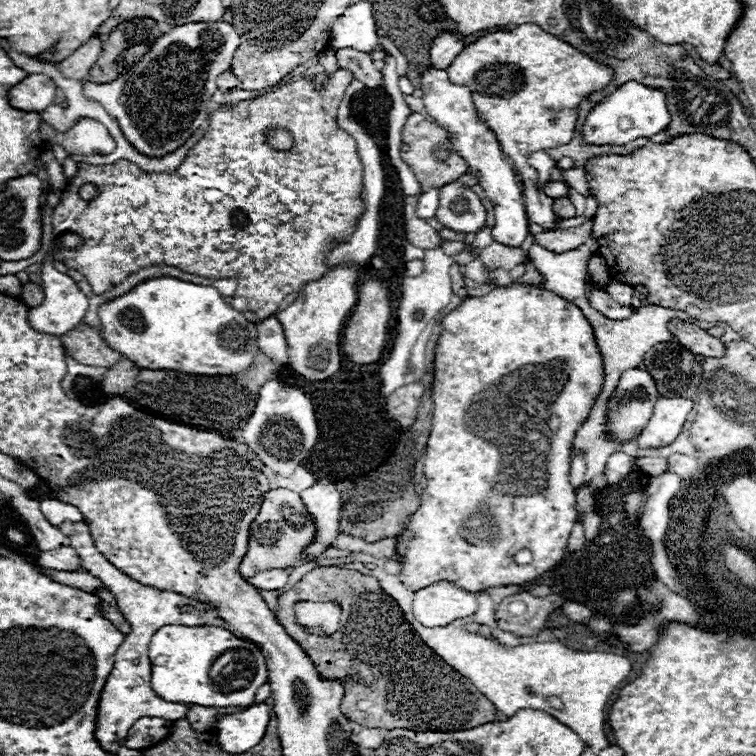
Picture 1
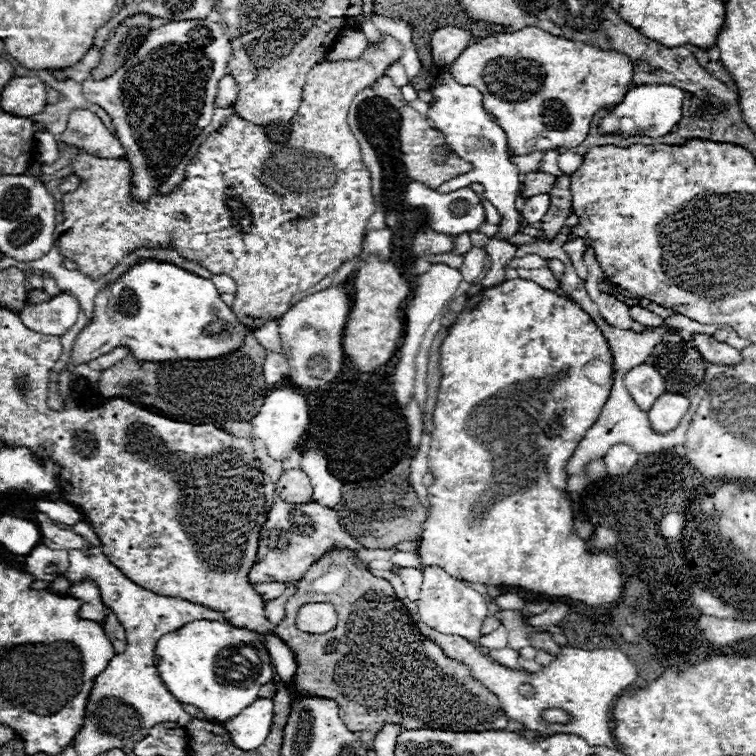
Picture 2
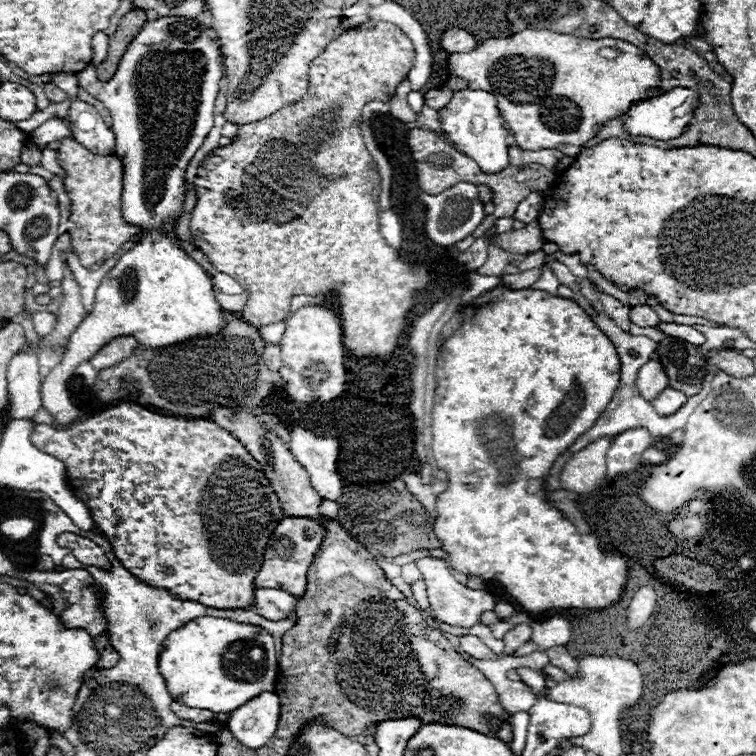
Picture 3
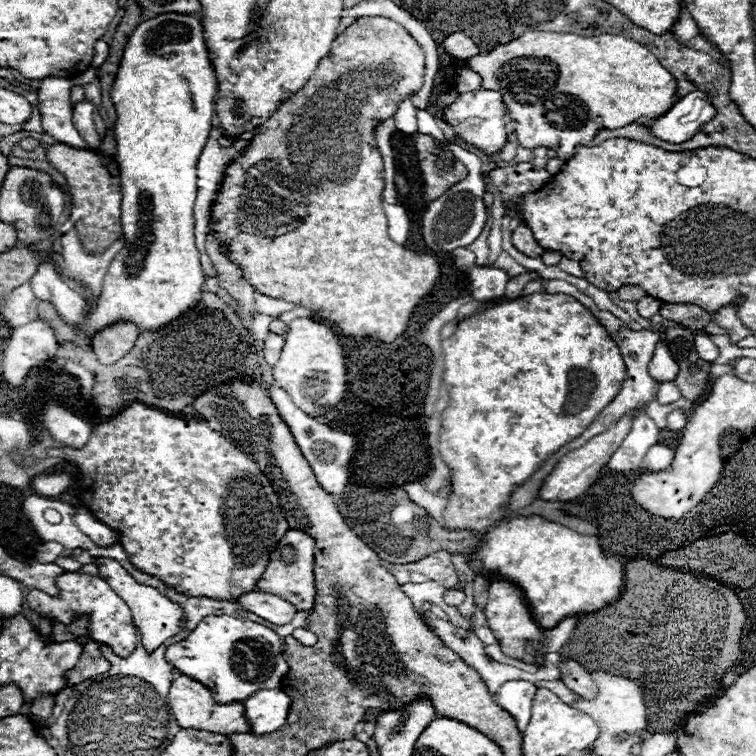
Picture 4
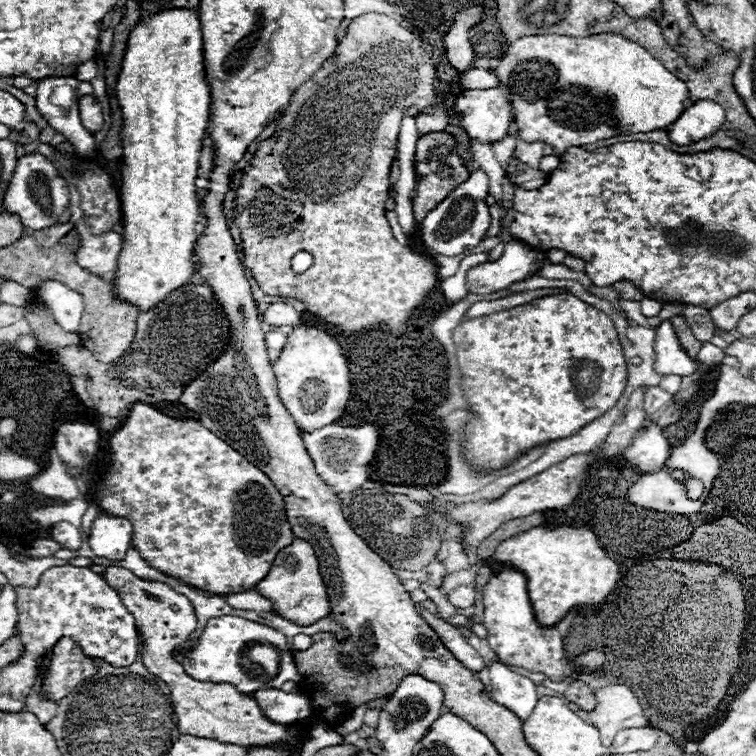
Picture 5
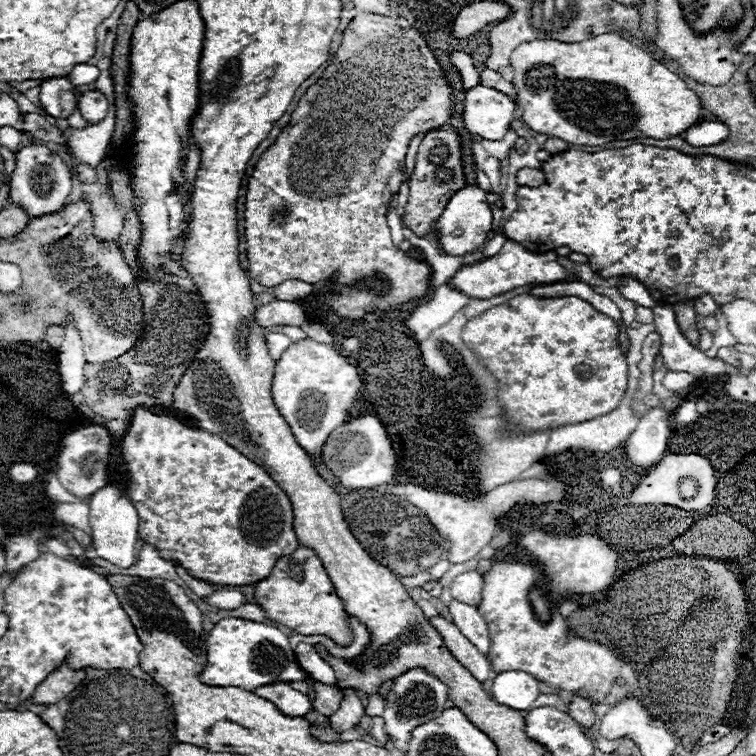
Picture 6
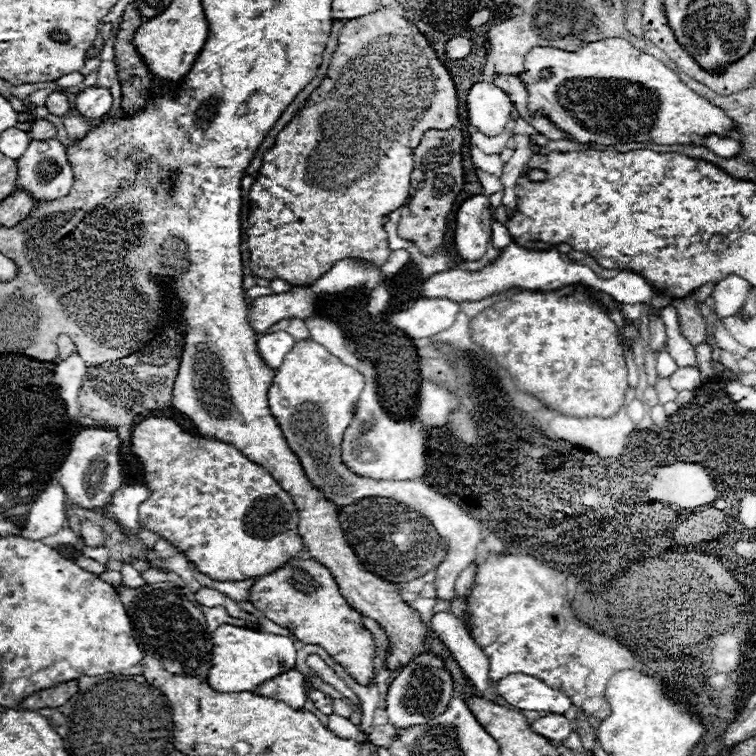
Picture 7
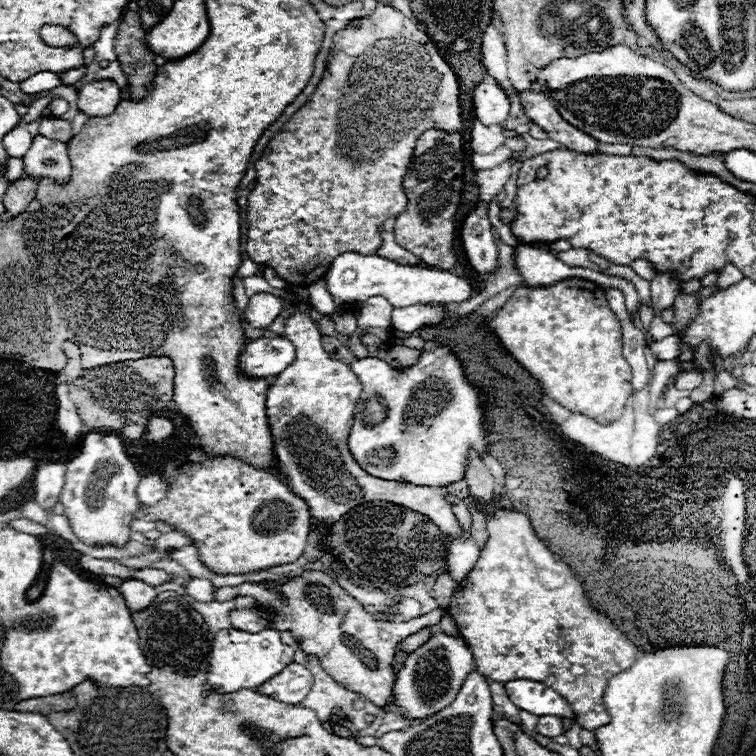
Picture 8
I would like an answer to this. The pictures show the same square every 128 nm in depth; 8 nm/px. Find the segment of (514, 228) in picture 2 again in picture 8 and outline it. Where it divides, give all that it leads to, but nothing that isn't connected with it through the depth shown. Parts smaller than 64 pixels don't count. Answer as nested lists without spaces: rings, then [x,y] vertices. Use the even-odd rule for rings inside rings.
[[[484,82],[478,84],[474,88],[472,104],[474,104],[474,116],[484,126],[506,122],[510,112],[510,100],[498,84],[484,84]]]

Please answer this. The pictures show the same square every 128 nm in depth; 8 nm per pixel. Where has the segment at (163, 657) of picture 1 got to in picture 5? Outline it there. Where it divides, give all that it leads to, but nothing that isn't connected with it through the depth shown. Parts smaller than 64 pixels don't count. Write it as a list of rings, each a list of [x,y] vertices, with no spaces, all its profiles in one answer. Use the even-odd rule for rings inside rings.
[[[218,616],[218,618],[210,618],[206,622],[206,628],[202,630],[198,642],[194,644],[194,648],[190,652],[184,654],[182,666],[186,670],[188,676],[202,680],[202,682],[228,682],[232,686],[236,686],[238,692],[242,694],[252,694],[254,690],[262,690],[266,686],[282,686],[284,682],[292,680],[292,682],[300,682],[302,676],[298,674],[290,648],[286,644],[286,636],[266,624],[258,624],[240,616]],[[252,644],[272,644],[278,648],[280,654],[280,668],[278,674],[274,678],[266,676],[264,668],[252,660],[240,660],[242,652],[252,646]]]

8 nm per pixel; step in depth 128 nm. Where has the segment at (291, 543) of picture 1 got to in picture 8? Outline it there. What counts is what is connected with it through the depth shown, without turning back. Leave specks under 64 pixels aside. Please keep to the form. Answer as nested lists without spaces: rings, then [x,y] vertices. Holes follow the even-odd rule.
[[[320,570],[304,572],[302,576],[290,578],[280,586],[276,582],[238,584],[216,588],[214,592],[214,598],[218,602],[236,596],[252,596],[260,604],[260,612],[270,620],[272,628],[280,632],[288,630],[290,634],[294,634],[304,652],[316,654],[322,662],[322,668],[330,672],[336,682],[356,694],[362,694],[376,706],[386,706],[392,698],[392,658],[396,644],[422,628],[436,626],[444,612],[442,608],[438,608],[416,620],[376,622],[372,614],[368,614],[352,596],[348,596],[332,576]]]

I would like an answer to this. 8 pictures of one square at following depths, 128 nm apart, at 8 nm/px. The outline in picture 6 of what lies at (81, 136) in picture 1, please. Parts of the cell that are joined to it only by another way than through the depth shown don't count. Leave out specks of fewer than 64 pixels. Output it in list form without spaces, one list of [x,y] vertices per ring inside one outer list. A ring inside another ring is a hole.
[[[98,90],[84,92],[82,96],[78,96],[78,110],[88,124],[98,124],[108,112],[108,102]]]

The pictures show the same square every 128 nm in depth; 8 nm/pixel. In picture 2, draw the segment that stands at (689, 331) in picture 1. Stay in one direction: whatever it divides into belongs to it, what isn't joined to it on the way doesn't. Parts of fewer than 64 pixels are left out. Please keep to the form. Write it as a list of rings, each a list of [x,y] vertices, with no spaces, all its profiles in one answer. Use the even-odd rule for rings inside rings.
[[[694,334],[690,344],[702,354],[702,358],[706,358],[706,362],[712,362],[712,364],[736,364],[736,362],[740,362],[740,352],[736,348],[728,346],[726,342],[718,342],[712,336]]]

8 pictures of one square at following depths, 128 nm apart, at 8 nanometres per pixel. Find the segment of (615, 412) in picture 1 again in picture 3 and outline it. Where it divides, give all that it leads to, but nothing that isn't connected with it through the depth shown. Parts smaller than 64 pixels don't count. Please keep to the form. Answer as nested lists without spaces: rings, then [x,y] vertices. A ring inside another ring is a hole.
[[[658,360],[646,362],[646,364],[638,370],[636,386],[638,386],[638,392],[640,392],[644,398],[654,400],[664,388],[668,388],[668,378],[666,378],[666,372],[664,372],[662,364],[660,364]]]

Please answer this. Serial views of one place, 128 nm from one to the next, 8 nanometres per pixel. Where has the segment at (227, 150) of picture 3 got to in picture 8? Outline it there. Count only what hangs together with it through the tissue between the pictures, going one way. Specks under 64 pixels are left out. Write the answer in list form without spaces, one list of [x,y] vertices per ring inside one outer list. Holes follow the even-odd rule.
[[[378,6],[370,16],[352,22],[350,26],[346,26],[334,36],[332,48],[326,58],[326,72],[324,72],[322,82],[318,84],[318,88],[314,90],[306,106],[302,106],[302,110],[298,110],[298,114],[294,114],[290,122],[282,126],[282,130],[272,138],[272,142],[266,146],[266,150],[258,158],[254,190],[248,194],[248,210],[246,210],[248,212],[248,248],[246,248],[248,258],[264,268],[274,268],[278,276],[284,278],[288,284],[310,286],[316,280],[320,280],[328,272],[330,262],[346,250],[354,250],[356,254],[376,254],[378,248],[382,246],[382,238],[380,238],[382,222],[390,216],[396,218],[406,208],[408,198],[402,188],[402,182],[404,182],[408,164],[412,160],[412,150],[416,146],[418,136],[430,128],[442,128],[446,132],[456,132],[462,128],[458,80],[452,68],[448,66],[448,62],[438,54],[428,34],[418,30],[412,20],[408,20],[402,12],[394,10],[392,6]]]

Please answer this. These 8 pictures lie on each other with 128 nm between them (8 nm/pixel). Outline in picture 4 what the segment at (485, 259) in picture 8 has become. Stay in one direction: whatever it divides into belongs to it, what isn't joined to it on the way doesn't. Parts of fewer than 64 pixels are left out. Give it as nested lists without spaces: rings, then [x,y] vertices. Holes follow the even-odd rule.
[[[417,110],[416,115],[418,132],[431,135],[433,138],[442,142],[442,144],[446,144],[446,146],[450,148],[450,152],[452,152],[458,160],[468,162],[468,178],[464,178],[462,182],[454,184],[454,186],[452,186],[450,190],[446,190],[446,194],[442,194],[440,198],[432,200],[432,202],[428,204],[428,210],[426,210],[424,222],[422,222],[422,236],[424,236],[426,246],[432,248],[432,250],[452,252],[454,248],[472,244],[472,242],[480,236],[480,232],[482,232],[482,228],[484,228],[484,224],[486,224],[486,216],[488,216],[488,214],[486,214],[486,206],[484,206],[484,202],[482,202],[482,196],[484,196],[484,192],[486,192],[486,184],[484,184],[484,180],[482,180],[482,176],[480,176],[480,174],[482,174],[482,160],[480,160],[476,154],[472,154],[472,152],[468,152],[468,150],[464,150],[464,148],[460,148],[460,146],[450,144],[438,127],[434,117],[428,111]]]

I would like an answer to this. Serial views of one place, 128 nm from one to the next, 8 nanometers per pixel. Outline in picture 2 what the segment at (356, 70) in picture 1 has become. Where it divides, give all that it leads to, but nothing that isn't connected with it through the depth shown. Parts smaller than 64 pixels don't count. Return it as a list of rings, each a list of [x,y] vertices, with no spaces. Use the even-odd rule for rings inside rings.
[[[342,30],[330,50],[330,58],[334,58],[334,60],[360,58],[360,54],[364,54],[364,50],[366,50],[364,34],[354,32],[354,30]],[[388,76],[378,78],[376,84],[372,86],[372,90],[380,98],[386,98],[400,112],[400,136],[398,136],[400,152],[402,152],[402,162],[406,166],[406,172],[408,172],[408,176],[412,180],[418,180],[418,182],[422,182],[422,184],[426,184],[430,188],[438,188],[440,184],[448,182],[450,178],[456,178],[456,176],[466,174],[466,172],[472,170],[470,162],[458,158],[450,150],[450,146],[444,140],[444,134],[440,130],[436,130],[436,128],[430,128],[428,120],[404,102],[404,98],[400,94],[400,88],[396,88]]]

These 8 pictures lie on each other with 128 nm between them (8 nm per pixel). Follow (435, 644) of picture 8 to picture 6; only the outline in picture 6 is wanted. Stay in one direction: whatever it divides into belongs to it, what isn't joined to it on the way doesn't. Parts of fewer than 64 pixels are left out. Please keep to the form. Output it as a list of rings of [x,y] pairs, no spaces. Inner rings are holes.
[[[412,668],[408,672],[404,672],[402,676],[398,676],[394,680],[392,690],[386,696],[386,710],[382,714],[384,718],[384,732],[390,736],[390,740],[394,742],[394,746],[406,754],[408,744],[412,740],[412,730],[420,724],[426,724],[434,718],[438,718],[438,714],[444,712],[448,704],[448,688],[444,682],[440,682],[438,678],[426,674],[422,668]]]

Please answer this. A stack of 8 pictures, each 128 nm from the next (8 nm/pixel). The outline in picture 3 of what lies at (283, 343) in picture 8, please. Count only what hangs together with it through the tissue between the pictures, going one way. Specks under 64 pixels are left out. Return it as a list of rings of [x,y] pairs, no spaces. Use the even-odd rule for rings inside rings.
[[[266,344],[266,348],[264,348],[264,354],[262,354],[262,360],[264,360],[264,364],[268,366],[268,370],[274,370],[274,372],[278,372],[278,370],[282,368],[280,346],[272,346],[272,344]]]

